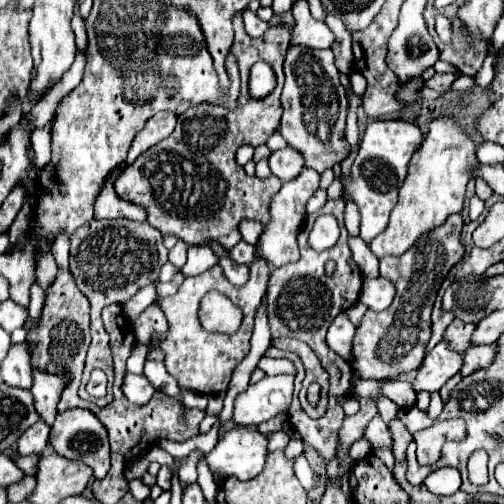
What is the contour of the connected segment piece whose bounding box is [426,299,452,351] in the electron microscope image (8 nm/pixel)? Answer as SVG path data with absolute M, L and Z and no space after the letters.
M436 299L436 303L434 303L434 311L431 314L431 337L430 343L428 343L428 347L426 347L426 351L432 351L436 346L438 341L442 341L442 337L444 337L444 333L446 333L446 329L448 329L448 325L452 323L452 317L448 315L448 313L444 313L442 311L442 307L440 307L440 301Z

